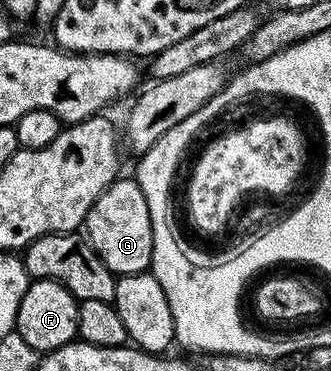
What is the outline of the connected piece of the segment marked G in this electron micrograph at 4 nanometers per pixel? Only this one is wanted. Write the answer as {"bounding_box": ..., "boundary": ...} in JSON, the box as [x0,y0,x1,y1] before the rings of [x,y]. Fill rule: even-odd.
{"bounding_box":[82,179,152,273],"boundary":[[[117,179],[102,190],[84,216],[82,233],[92,250],[112,273],[143,273],[152,264],[150,207],[135,180]]]}

